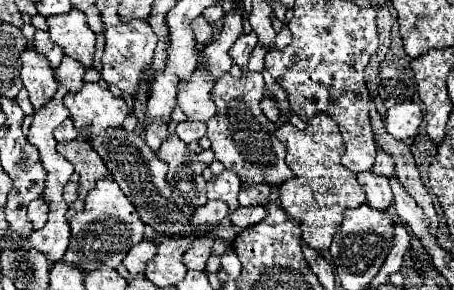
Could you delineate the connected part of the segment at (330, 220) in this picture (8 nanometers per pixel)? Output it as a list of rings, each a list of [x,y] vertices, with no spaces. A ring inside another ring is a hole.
[[[318,113],[308,121],[304,131],[298,131],[290,123],[282,123],[276,129],[276,137],[288,147],[286,163],[294,171],[294,179],[280,185],[280,205],[288,217],[302,223],[302,239],[316,251],[328,249],[336,229],[340,227],[342,215],[348,207],[364,203],[364,191],[356,181],[356,173],[348,171],[340,159],[344,155],[342,135],[336,121],[328,113]]]

